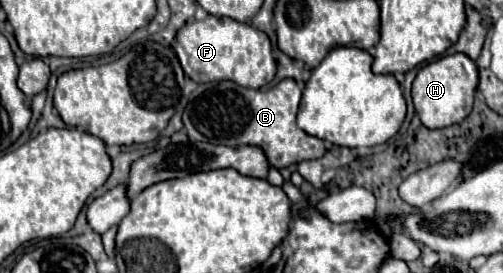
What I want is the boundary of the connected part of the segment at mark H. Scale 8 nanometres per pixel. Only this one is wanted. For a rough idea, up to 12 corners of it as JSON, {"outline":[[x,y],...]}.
{"outline":[[461,53],[421,67],[411,91],[427,129],[471,113],[479,71]]}

